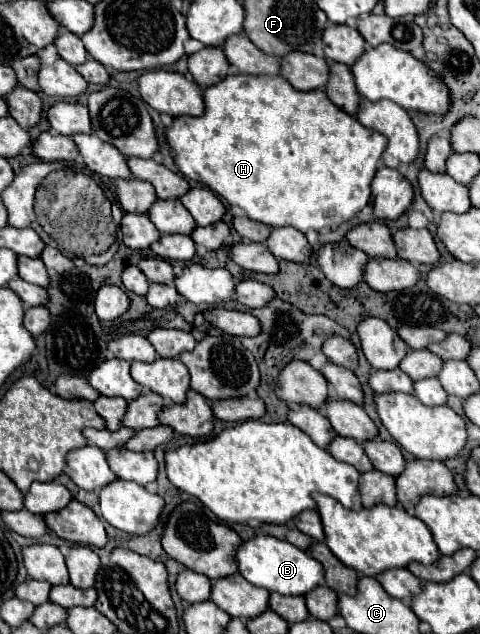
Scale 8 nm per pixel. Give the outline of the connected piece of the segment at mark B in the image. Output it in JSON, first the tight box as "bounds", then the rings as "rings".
{"bounds":[236,534,324,596],"rings":[[[258,534],[236,548],[238,572],[254,586],[266,588],[268,592],[288,594],[288,596],[304,596],[312,588],[316,588],[324,580],[322,566],[304,550],[296,548],[286,540],[278,540],[274,536]]]}

